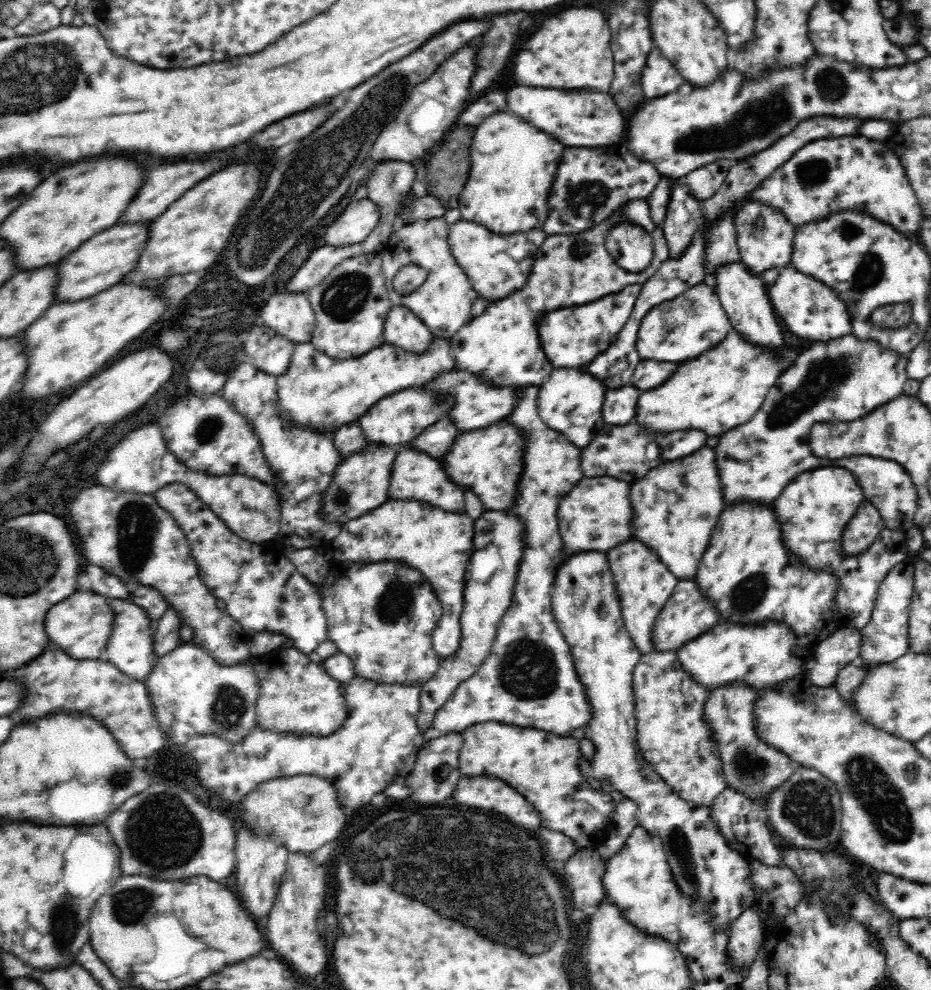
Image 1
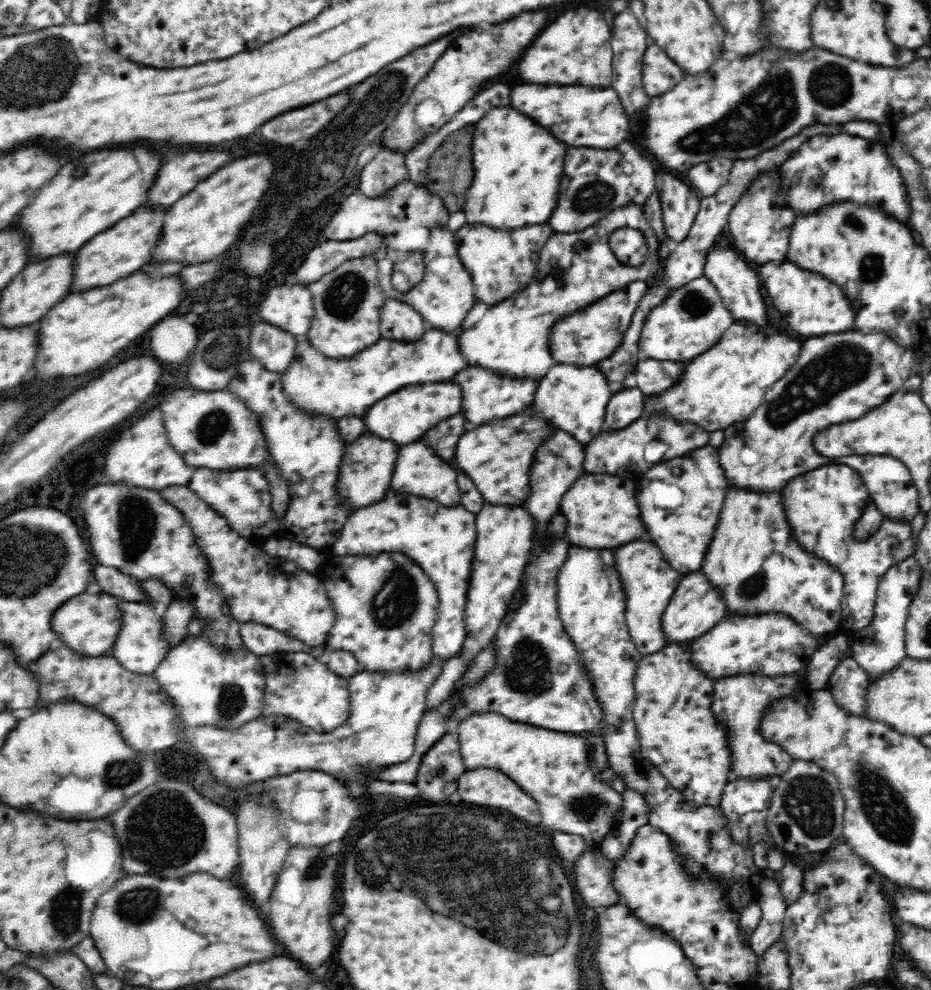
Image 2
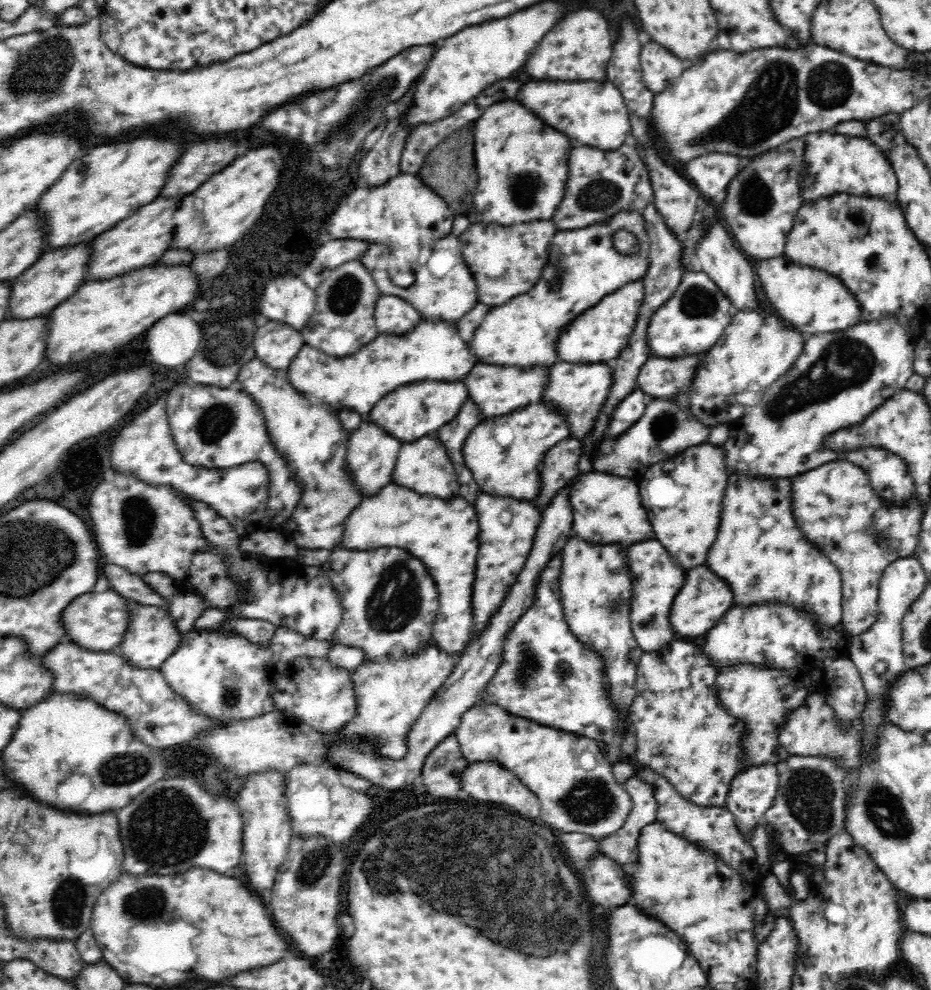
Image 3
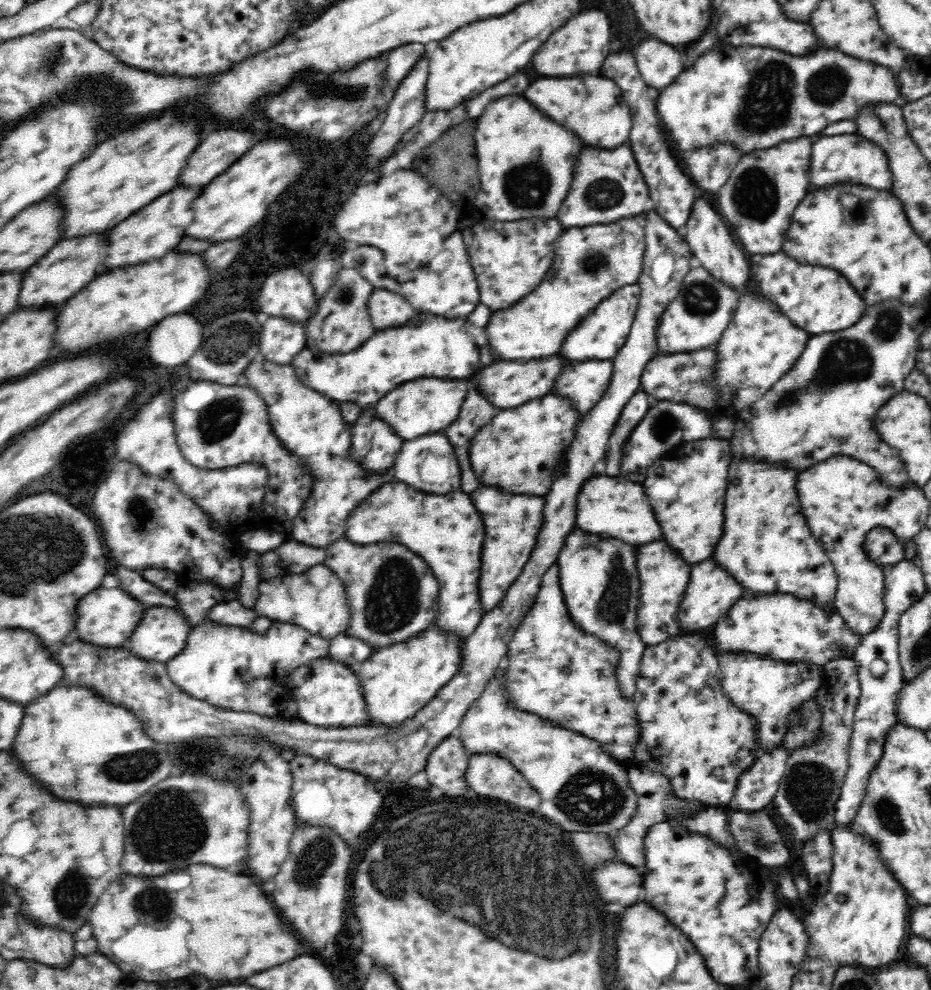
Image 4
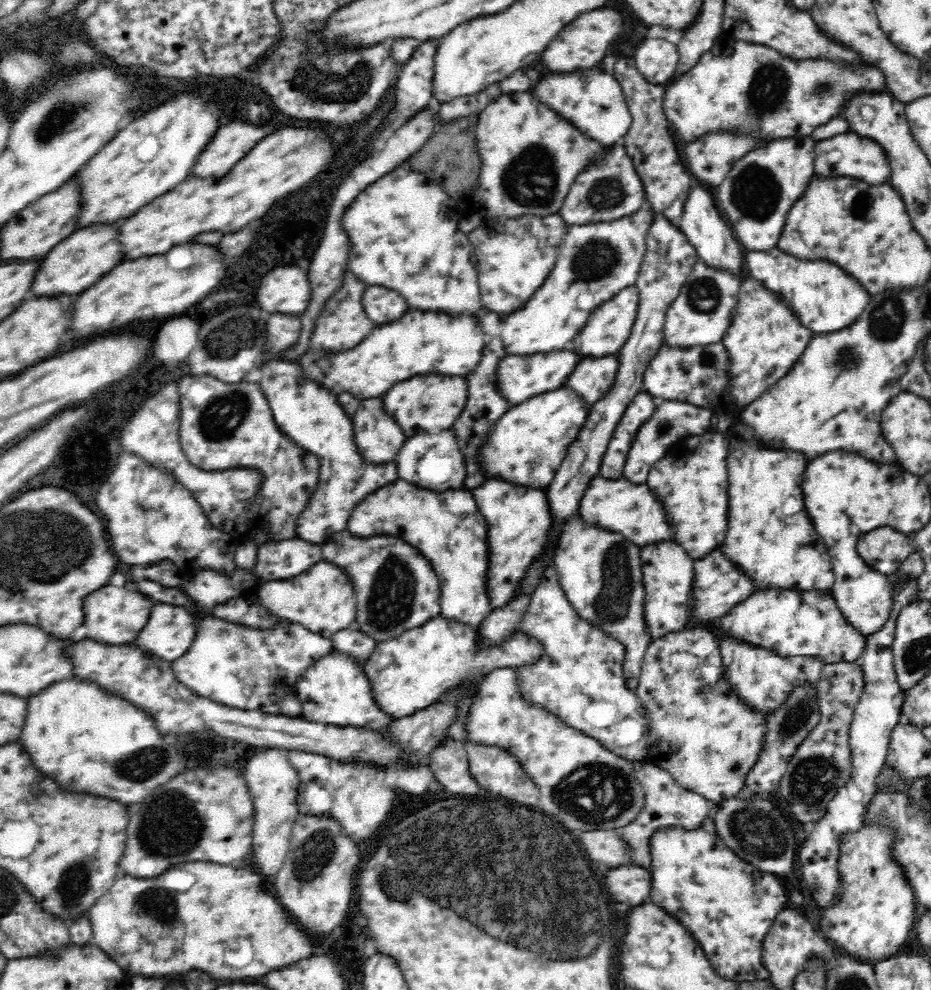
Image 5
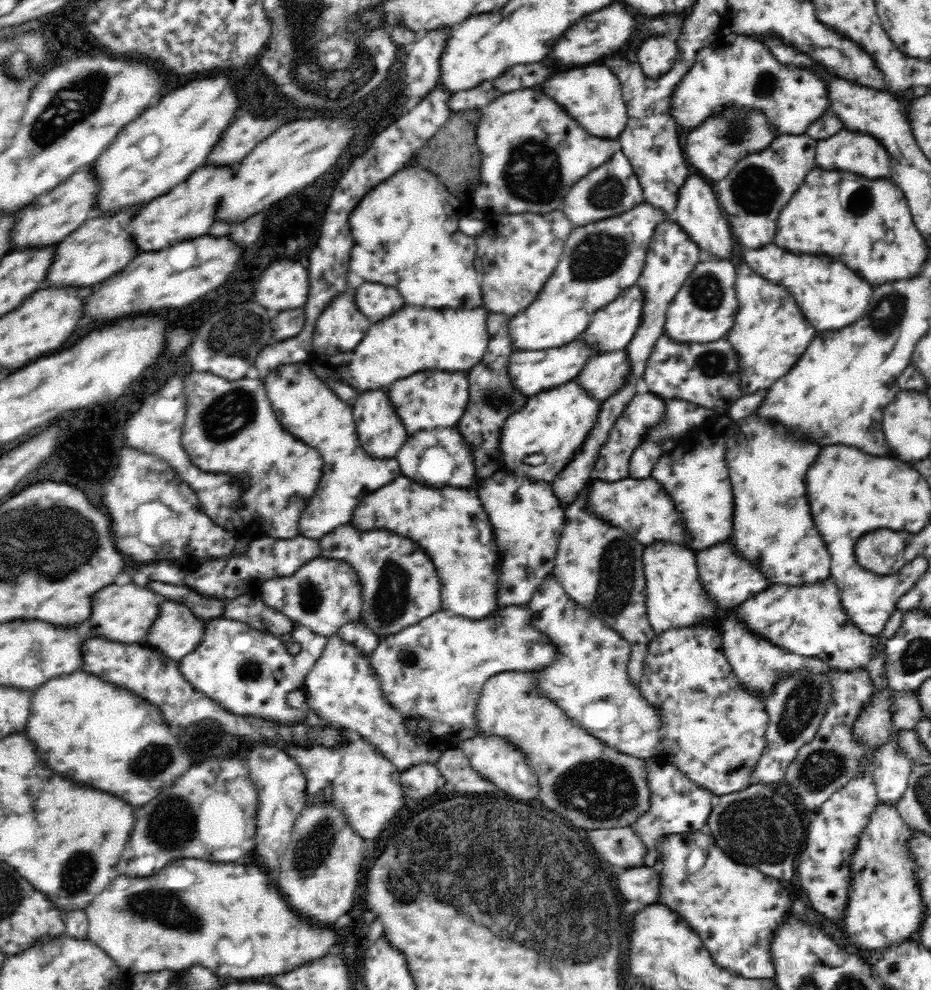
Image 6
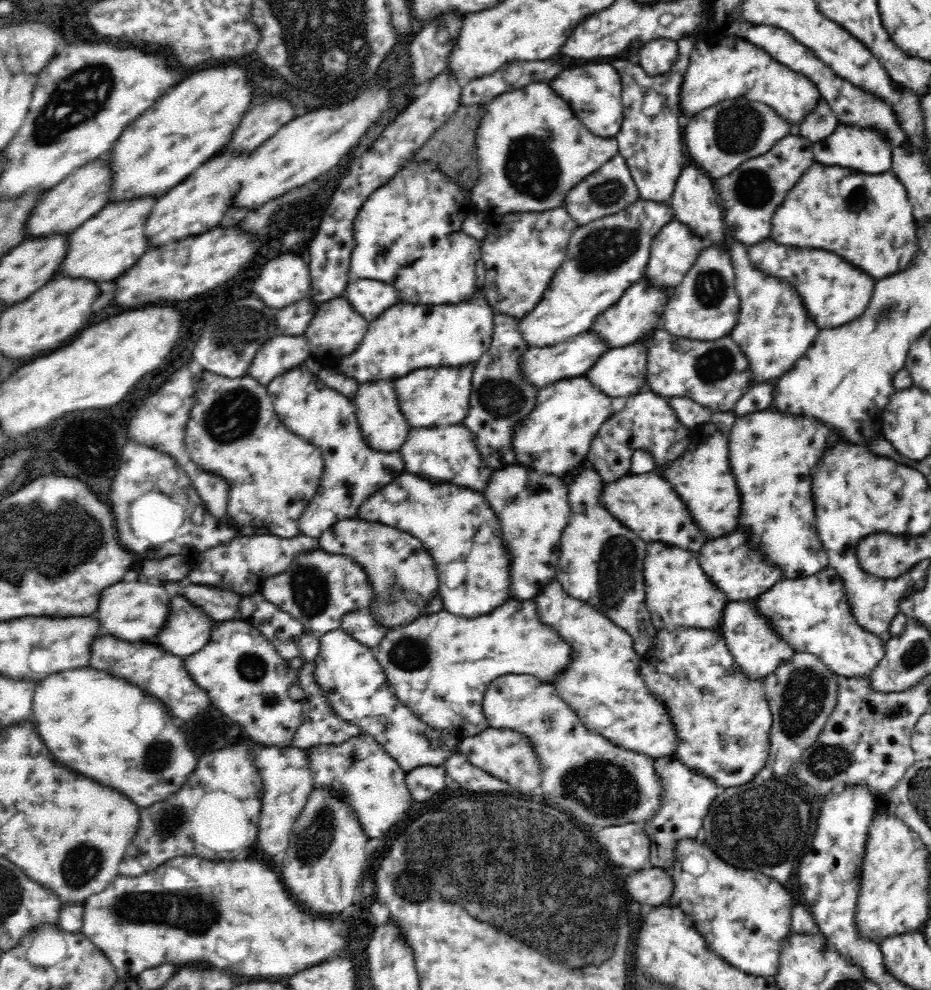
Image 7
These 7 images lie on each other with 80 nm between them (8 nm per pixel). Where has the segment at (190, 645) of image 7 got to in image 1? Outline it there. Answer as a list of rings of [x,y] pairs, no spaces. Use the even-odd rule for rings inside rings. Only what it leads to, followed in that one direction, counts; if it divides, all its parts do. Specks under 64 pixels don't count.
[[[114,600],[112,606],[116,606],[116,626],[114,626],[116,630],[108,641],[106,650],[102,652],[101,658],[110,659],[120,671],[124,671],[132,678],[146,679],[158,664],[160,657],[156,655],[156,646],[154,646],[156,637],[152,628],[152,619],[144,607],[136,606],[130,600]]]

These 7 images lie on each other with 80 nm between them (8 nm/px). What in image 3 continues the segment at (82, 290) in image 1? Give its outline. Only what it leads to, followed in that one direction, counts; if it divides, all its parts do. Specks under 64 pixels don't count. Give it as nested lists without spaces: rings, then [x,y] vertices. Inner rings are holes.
[[[170,196],[170,198],[156,198],[152,204],[140,208],[136,214],[114,226],[112,230],[100,234],[96,238],[96,256],[88,264],[88,276],[90,279],[109,279],[114,275],[121,275],[128,271],[154,264],[164,256],[164,252],[170,250],[174,242],[174,232],[178,226],[178,210],[182,208],[186,196]]]

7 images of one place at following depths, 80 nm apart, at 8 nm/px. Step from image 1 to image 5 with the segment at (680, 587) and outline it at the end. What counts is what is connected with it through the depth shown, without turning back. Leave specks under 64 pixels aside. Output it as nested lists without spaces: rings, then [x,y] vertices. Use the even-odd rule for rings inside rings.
[[[721,546],[716,547],[704,558],[696,560],[696,574],[694,574],[694,610],[692,610],[693,625],[714,626],[733,605],[739,605],[750,598],[756,591],[760,591],[756,579],[737,566],[731,558],[722,552]]]

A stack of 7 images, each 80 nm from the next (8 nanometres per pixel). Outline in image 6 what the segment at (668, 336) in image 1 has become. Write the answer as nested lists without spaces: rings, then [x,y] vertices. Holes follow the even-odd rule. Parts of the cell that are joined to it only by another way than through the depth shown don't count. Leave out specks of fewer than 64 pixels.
[[[703,255],[668,306],[665,333],[676,342],[687,343],[707,343],[726,338],[734,326],[739,308],[735,278],[735,266],[730,259]]]

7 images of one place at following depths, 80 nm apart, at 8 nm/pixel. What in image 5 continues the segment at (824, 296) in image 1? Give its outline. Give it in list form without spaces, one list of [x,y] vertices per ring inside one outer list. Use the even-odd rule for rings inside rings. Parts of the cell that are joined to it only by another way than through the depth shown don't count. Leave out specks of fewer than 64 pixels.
[[[777,246],[767,251],[748,251],[743,260],[747,272],[762,281],[768,290],[780,292],[784,301],[792,305],[796,317],[814,332],[831,333],[850,326],[871,300],[871,292],[856,277],[830,260],[798,258]]]

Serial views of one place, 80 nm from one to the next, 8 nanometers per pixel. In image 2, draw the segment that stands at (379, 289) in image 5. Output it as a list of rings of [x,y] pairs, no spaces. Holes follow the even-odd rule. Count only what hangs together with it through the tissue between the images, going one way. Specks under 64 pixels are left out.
[[[397,298],[385,299],[379,308],[379,333],[384,338],[410,342],[427,327],[423,316],[414,307]]]

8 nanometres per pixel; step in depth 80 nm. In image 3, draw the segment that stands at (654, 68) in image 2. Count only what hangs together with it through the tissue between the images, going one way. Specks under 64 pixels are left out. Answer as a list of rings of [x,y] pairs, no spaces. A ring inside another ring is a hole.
[[[645,38],[640,48],[640,68],[646,87],[658,94],[669,89],[696,59],[680,58],[664,46]]]

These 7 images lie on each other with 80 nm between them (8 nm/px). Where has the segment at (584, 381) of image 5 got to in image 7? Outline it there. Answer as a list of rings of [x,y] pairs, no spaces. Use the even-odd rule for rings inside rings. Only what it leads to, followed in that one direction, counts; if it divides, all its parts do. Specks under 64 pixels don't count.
[[[636,341],[608,350],[600,356],[595,366],[588,370],[586,377],[612,397],[630,396],[648,384],[646,370],[647,341]]]

